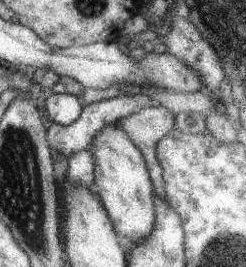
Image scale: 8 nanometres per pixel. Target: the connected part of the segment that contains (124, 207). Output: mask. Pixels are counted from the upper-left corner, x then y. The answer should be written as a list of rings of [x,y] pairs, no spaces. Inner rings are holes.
[[[119,121],[101,129],[93,137],[88,150],[95,157],[95,193],[109,213],[117,235],[123,235],[131,245],[145,241],[153,231],[155,200],[153,184],[141,151],[119,127]]]

